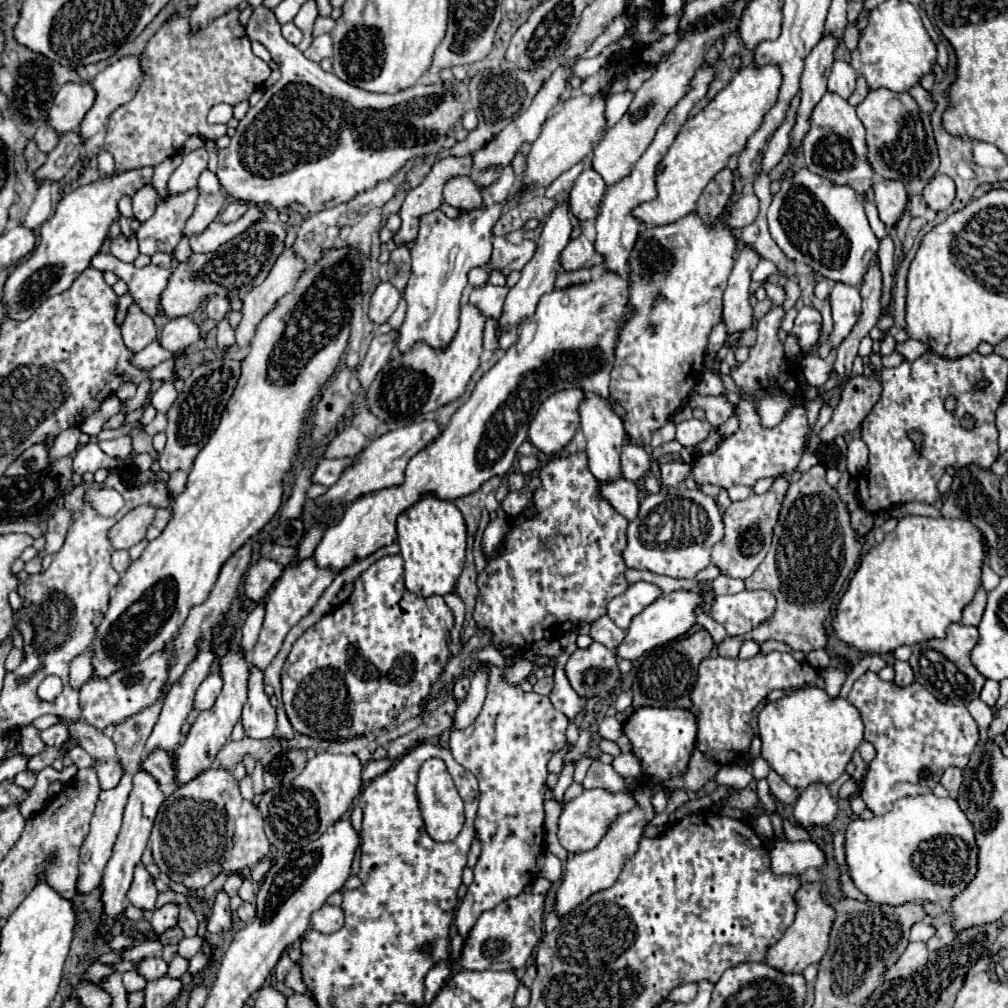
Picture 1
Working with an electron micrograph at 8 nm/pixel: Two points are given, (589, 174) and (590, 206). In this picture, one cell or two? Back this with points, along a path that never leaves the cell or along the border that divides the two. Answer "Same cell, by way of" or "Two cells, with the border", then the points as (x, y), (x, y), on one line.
Same cell, by way of (584, 179)

